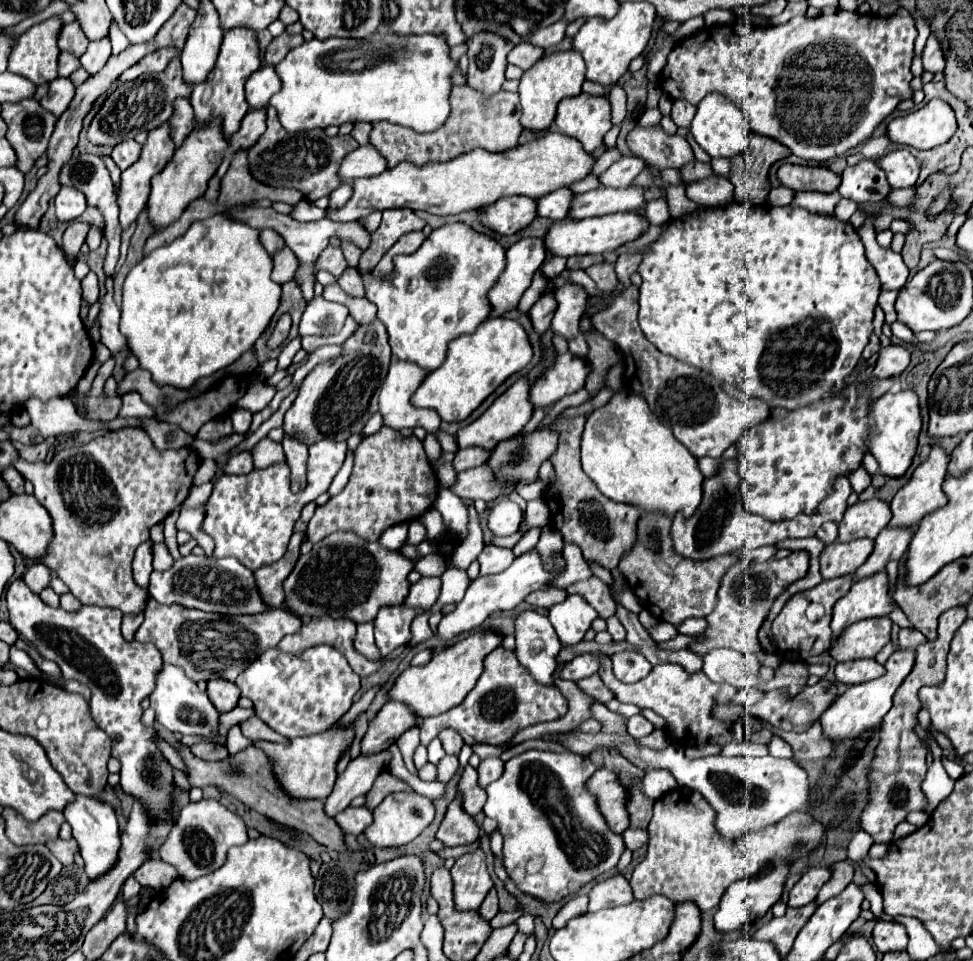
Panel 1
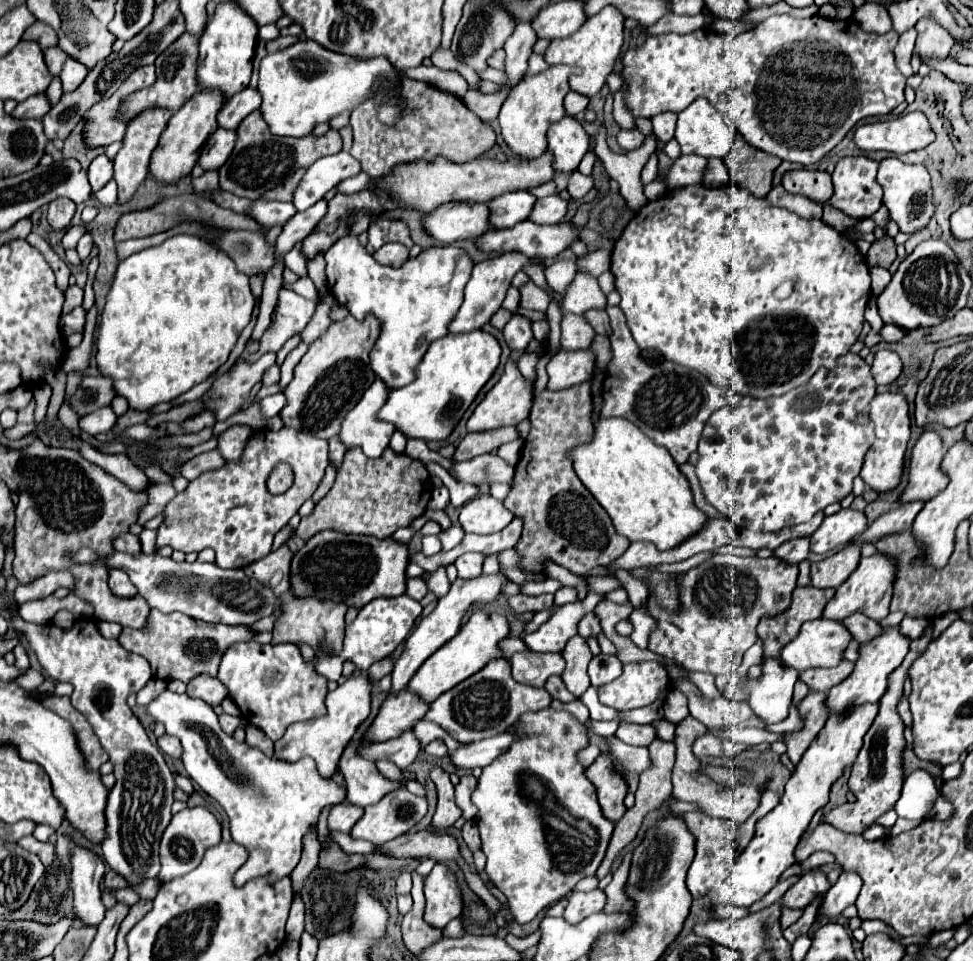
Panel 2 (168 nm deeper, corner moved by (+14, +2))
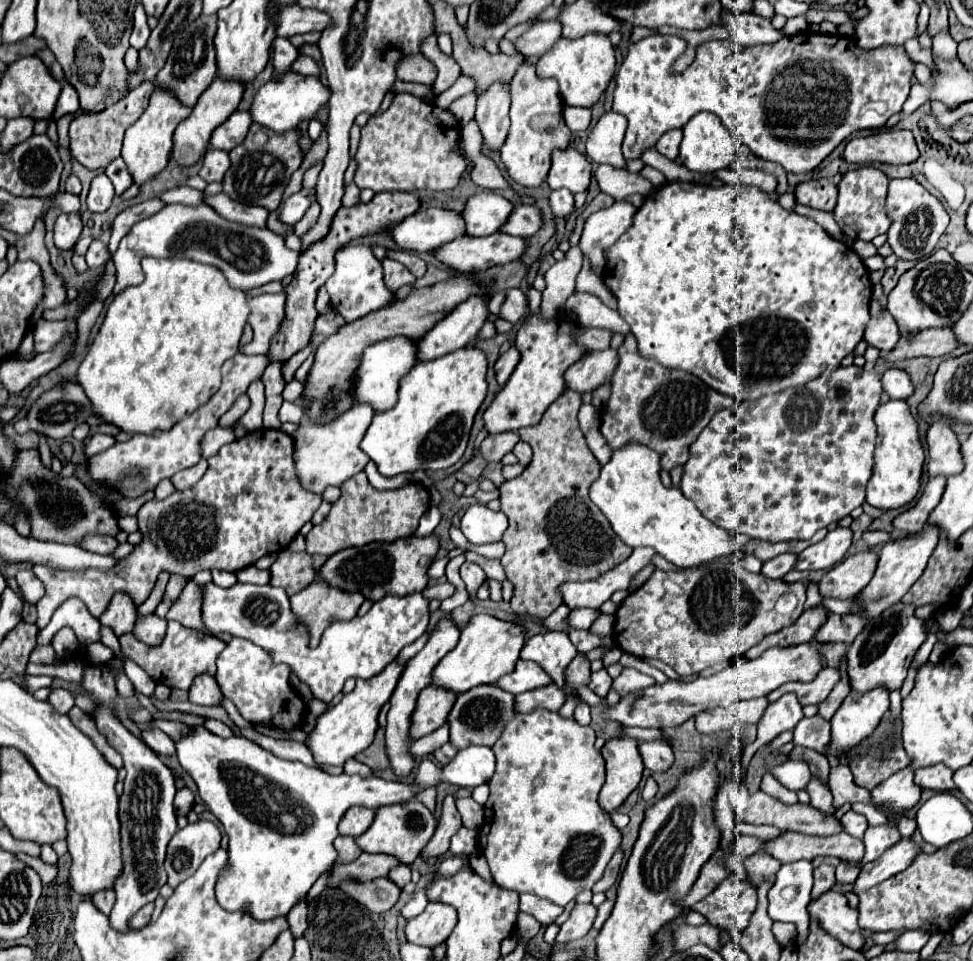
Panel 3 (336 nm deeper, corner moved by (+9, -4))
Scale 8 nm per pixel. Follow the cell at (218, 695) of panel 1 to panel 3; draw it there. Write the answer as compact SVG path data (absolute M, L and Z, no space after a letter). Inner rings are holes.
M199 674L189 688L189 700L201 706L219 706L223 694L219 692L219 684L211 674Z

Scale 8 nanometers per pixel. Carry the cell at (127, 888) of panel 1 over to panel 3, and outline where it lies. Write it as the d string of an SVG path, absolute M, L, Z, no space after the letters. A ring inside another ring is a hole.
M153 904L143 906L143 908L141 908L133 918L131 918L129 928L143 928L143 926L147 926L149 920L151 920L151 912L153 912Z

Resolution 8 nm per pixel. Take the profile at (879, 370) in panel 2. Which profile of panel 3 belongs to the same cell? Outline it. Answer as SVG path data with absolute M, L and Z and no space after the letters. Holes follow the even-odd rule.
M891 368L883 374L881 382L883 382L883 390L895 400L881 404L875 412L875 424L877 424L875 464L873 464L873 474L869 478L869 484L867 484L865 500L879 510L893 510L893 508L901 508L909 504L917 496L921 488L921 472L923 472L925 454L919 442L917 420L911 416L909 406L905 402L913 394L913 384L907 372Z

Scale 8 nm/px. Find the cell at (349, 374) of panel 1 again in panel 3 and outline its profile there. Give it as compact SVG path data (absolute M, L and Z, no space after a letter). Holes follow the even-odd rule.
M453 276L443 282L437 282L429 288L413 288L407 298L397 300L365 318L359 318L351 324L345 324L339 332L329 336L317 350L315 354L315 364L309 372L307 386L303 396L309 398L309 404L305 408L305 416L313 420L315 424L325 424L327 420L333 420L335 416L343 414L347 408L353 406L353 374L357 368L357 360L363 354L363 350L371 344L377 344L385 338L415 338L419 340L425 336L439 320L443 320L455 306L465 302L471 296L483 296L485 290L477 284L475 278L471 276Z

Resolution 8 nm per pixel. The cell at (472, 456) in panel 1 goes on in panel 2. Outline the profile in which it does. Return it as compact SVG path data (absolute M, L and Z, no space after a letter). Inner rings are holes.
M514 426L498 428L498 430L492 430L492 432L472 432L472 434L466 434L466 438L458 444L452 460L462 462L466 458L474 458L474 456L486 454L486 452L492 452L498 446L502 446L506 442L512 442L516 438L520 438L520 432Z

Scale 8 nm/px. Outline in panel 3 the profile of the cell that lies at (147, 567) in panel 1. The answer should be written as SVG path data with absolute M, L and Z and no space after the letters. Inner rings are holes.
M119 592L119 596L115 596L115 600L111 600L111 608L107 608L107 612L101 616L101 626L109 626L115 636L123 636L133 632L135 626L135 618L137 618L137 608L127 600L127 596L123 596Z

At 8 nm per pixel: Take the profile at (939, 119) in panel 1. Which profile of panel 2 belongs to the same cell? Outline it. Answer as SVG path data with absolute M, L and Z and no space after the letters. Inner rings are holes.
M920 110L894 120L862 124L854 134L854 142L866 152L886 150L898 156L912 150L922 150L932 144L934 138L936 134L930 128L928 116Z

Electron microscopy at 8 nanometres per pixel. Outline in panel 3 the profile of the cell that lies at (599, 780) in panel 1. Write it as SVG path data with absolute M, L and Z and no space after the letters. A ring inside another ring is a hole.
M611 738L601 748L601 754L605 758L607 778L599 794L599 806L605 812L613 812L639 786L643 764L637 740L633 738Z

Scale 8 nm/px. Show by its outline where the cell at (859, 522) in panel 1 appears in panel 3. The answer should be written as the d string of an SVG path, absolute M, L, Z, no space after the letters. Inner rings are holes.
M835 528L821 542L809 546L797 556L795 570L829 570L843 560L851 546L851 528Z

